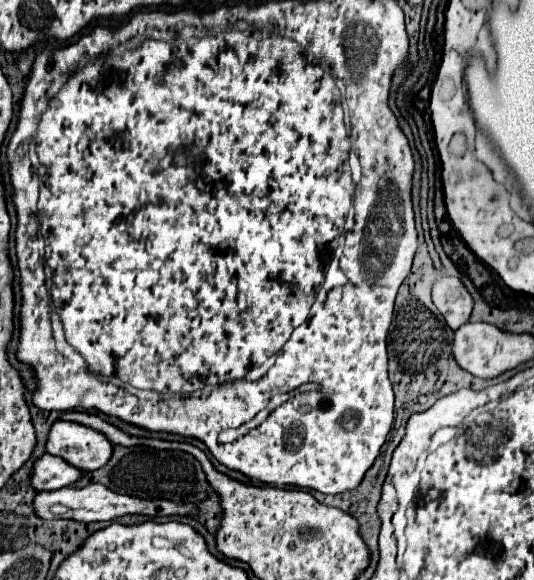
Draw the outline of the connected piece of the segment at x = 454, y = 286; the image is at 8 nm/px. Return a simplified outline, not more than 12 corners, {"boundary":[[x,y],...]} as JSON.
{"boundary":[[441,276],[433,302],[449,328],[469,322],[473,296],[461,278]]}

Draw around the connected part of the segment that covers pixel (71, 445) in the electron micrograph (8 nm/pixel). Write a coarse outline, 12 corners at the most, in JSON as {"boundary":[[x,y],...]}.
{"boundary":[[59,420],[47,452],[83,470],[107,464],[113,444],[95,428]]}

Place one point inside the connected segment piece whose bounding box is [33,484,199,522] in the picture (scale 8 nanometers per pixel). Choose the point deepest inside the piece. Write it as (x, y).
(94, 502)

